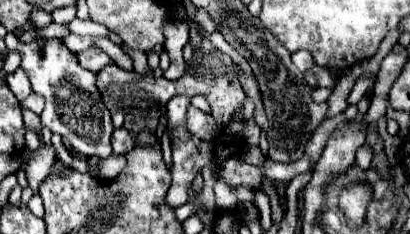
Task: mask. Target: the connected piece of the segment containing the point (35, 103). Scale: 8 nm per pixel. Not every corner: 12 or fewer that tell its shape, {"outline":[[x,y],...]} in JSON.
{"outline":[[33,92],[21,102],[21,106],[33,110],[43,112],[43,96]]}

